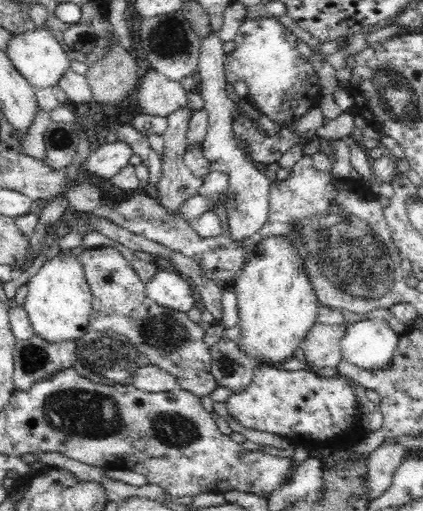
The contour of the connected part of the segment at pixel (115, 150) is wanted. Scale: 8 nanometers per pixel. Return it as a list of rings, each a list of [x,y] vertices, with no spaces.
[[[105,142],[87,157],[85,173],[97,177],[97,183],[108,184],[111,177],[129,164],[133,154],[134,150],[124,142]]]

